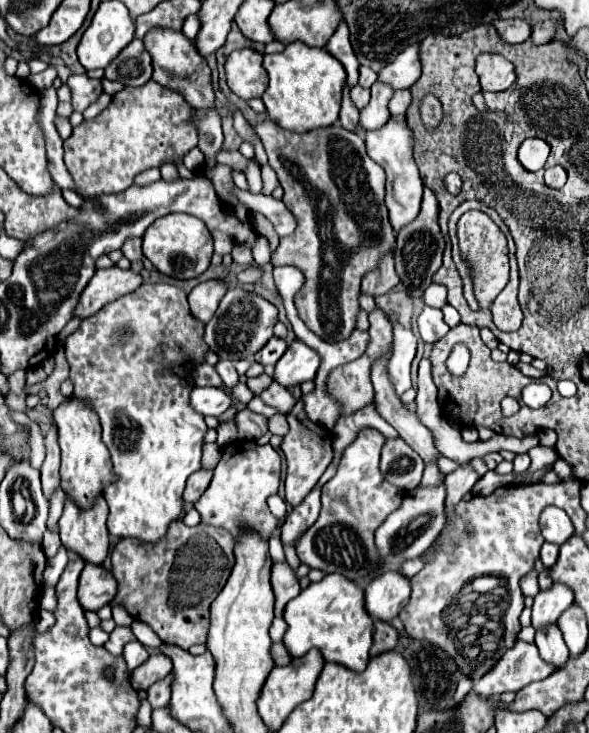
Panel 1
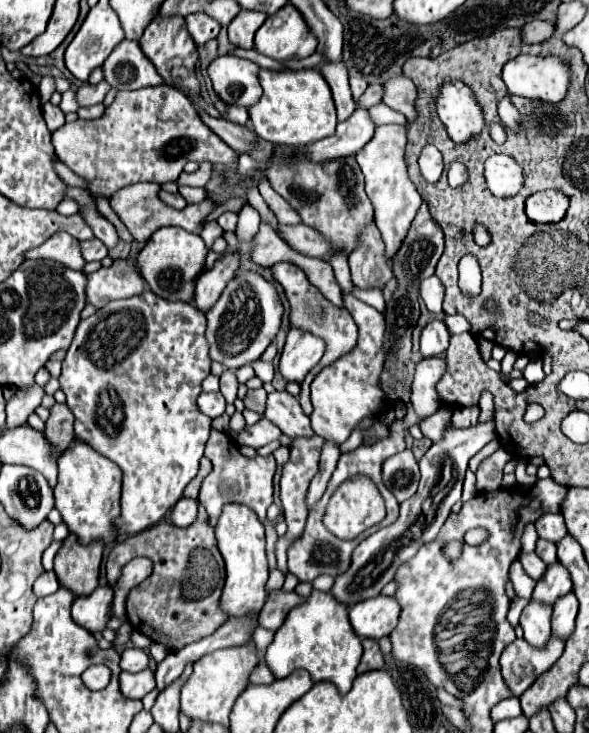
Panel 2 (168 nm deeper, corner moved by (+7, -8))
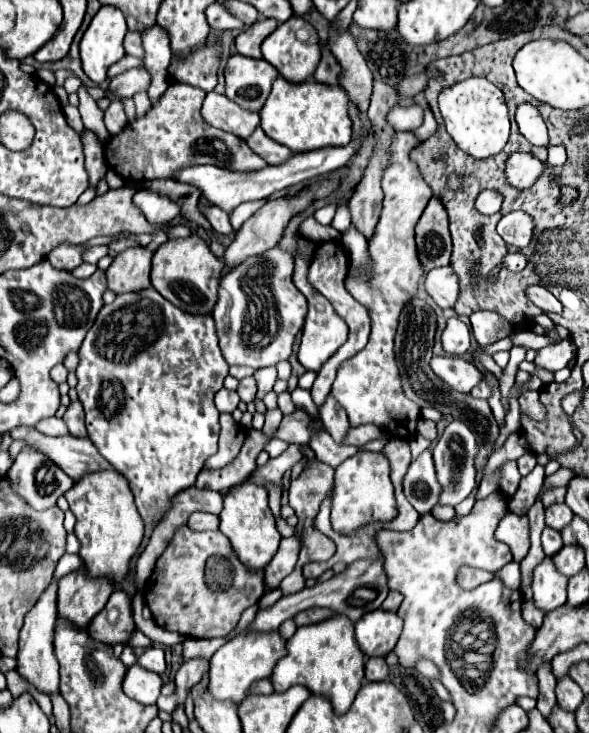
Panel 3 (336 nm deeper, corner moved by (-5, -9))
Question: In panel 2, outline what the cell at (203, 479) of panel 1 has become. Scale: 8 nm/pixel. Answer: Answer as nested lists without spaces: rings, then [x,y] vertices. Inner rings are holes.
[[[182,497],[172,509],[172,521],[178,527],[188,527],[194,523],[196,513],[198,513],[198,501],[190,497]]]

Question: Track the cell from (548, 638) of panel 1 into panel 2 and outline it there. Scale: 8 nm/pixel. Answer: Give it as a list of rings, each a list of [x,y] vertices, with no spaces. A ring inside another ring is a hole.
[[[530,601],[528,609],[524,609],[524,615],[520,617],[520,627],[524,631],[524,639],[536,649],[546,647],[552,637],[550,615],[552,615],[550,605],[540,605],[538,601]]]

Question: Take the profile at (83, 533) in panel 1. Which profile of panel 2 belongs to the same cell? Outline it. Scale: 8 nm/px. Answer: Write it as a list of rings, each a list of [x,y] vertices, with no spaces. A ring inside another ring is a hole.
[[[68,535],[54,559],[54,573],[60,585],[70,589],[76,597],[92,593],[92,589],[98,587],[102,551],[104,543],[100,539],[82,545],[76,535]]]

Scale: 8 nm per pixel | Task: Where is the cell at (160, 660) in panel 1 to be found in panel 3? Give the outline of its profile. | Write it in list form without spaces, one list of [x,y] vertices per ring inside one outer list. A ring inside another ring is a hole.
[[[130,666],[124,678],[124,694],[142,702],[142,704],[156,704],[156,698],[160,696],[162,678],[158,674],[152,674],[150,670],[144,670],[142,666]]]

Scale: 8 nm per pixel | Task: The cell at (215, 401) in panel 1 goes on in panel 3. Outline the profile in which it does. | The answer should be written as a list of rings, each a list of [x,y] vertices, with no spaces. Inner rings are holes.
[[[222,388],[222,390],[216,392],[216,400],[214,402],[216,402],[218,412],[234,412],[238,402],[240,402],[240,398],[238,398],[236,392],[230,392],[230,390]]]

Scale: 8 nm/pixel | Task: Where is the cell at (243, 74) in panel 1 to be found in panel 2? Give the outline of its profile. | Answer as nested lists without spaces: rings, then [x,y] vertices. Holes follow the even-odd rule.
[[[222,55],[210,63],[208,75],[212,79],[214,91],[226,105],[252,107],[262,97],[258,65],[248,59]]]

